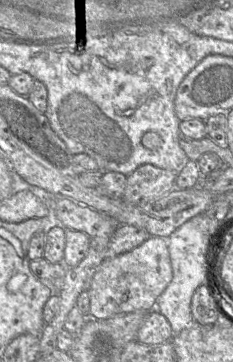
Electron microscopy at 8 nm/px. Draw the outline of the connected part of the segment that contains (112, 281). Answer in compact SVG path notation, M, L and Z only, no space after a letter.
M149 236L133 250L106 258L101 263L88 289L89 317L103 320L135 311L154 310L157 298L172 281L172 277L167 239Z

